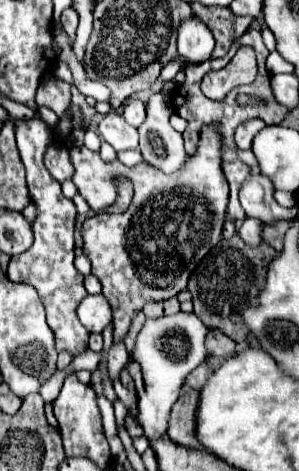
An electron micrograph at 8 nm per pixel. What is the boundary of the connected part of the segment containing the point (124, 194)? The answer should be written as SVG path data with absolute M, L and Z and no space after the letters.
M117 178L115 185L118 190L117 198L112 206L105 209L105 212L119 214L125 212L130 205L130 200L132 200L132 184L128 182L127 178Z

